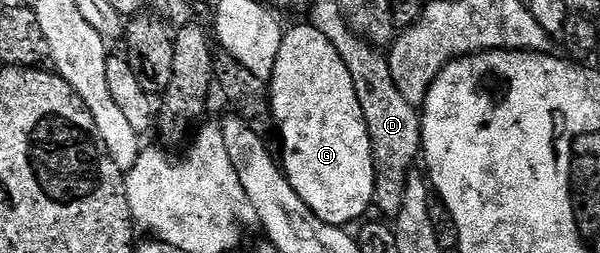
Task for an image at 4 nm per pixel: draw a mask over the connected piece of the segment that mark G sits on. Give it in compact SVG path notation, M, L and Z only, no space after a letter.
M310 22L296 28L288 27L283 33L281 50L277 54L275 69L269 81L271 112L275 116L277 133L283 139L281 167L283 174L297 190L301 202L326 224L351 226L354 220L362 221L367 211L372 211L375 199L375 167L373 150L369 142L369 130L365 126L365 114L361 114L361 102L357 102L357 90L341 54L333 50L333 42L321 34Z

